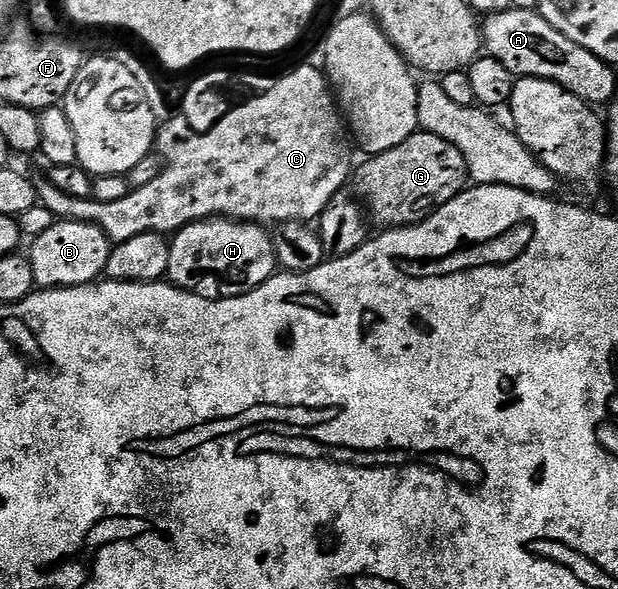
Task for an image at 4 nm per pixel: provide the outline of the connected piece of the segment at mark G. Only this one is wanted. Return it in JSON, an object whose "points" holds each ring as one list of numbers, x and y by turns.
{"points":[[417,131,405,139,405,143,368,156,366,160,357,169,359,189,367,196,367,209,372,219,383,229,399,229,403,225,421,223,469,185,465,155,461,155,453,143,432,133]]}

